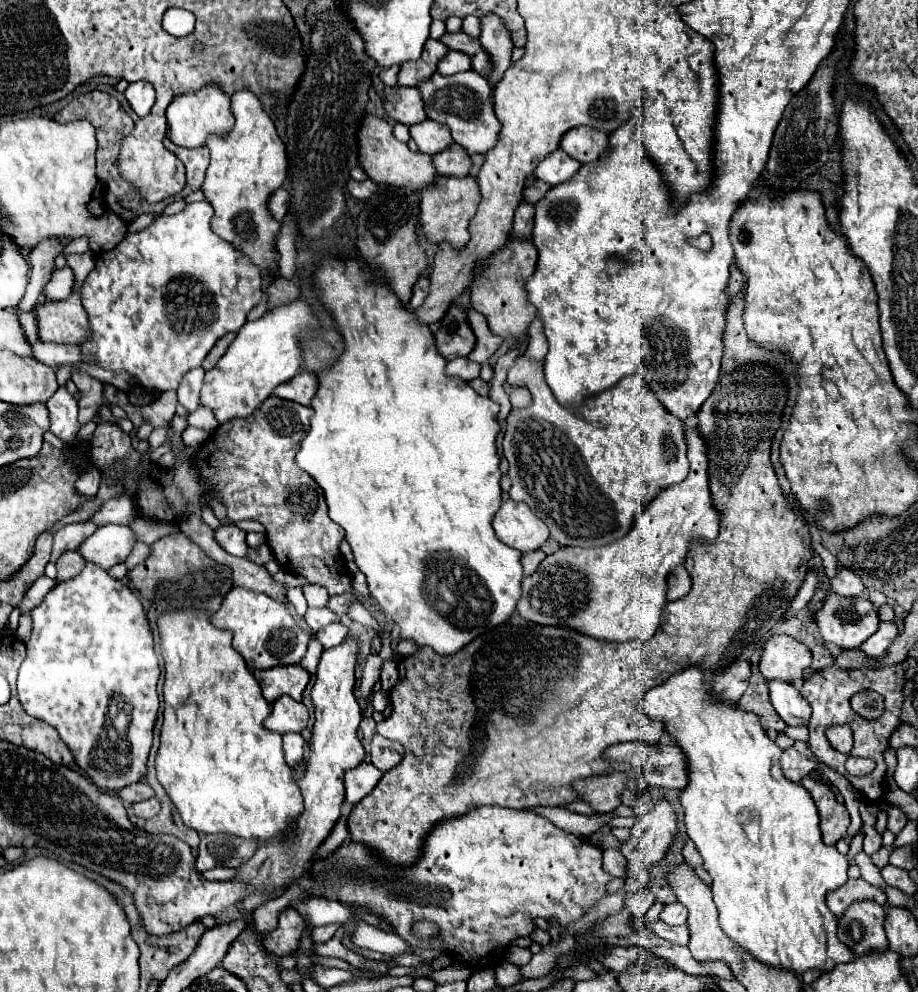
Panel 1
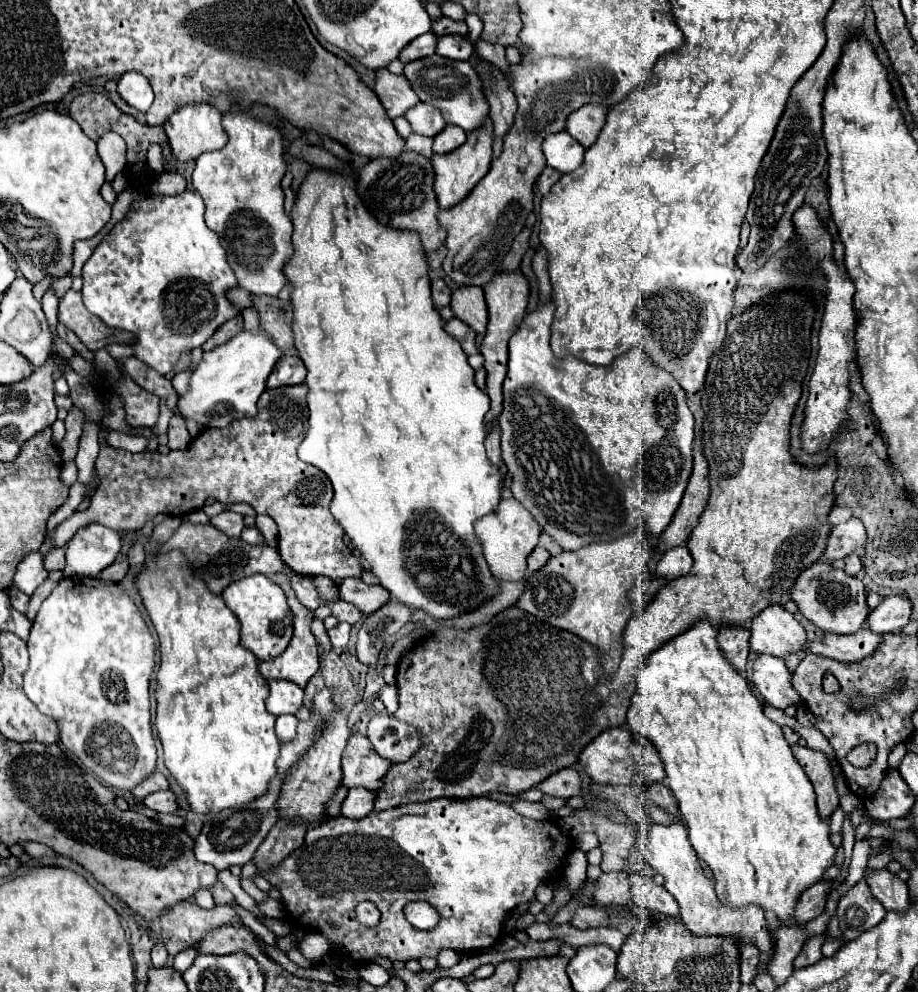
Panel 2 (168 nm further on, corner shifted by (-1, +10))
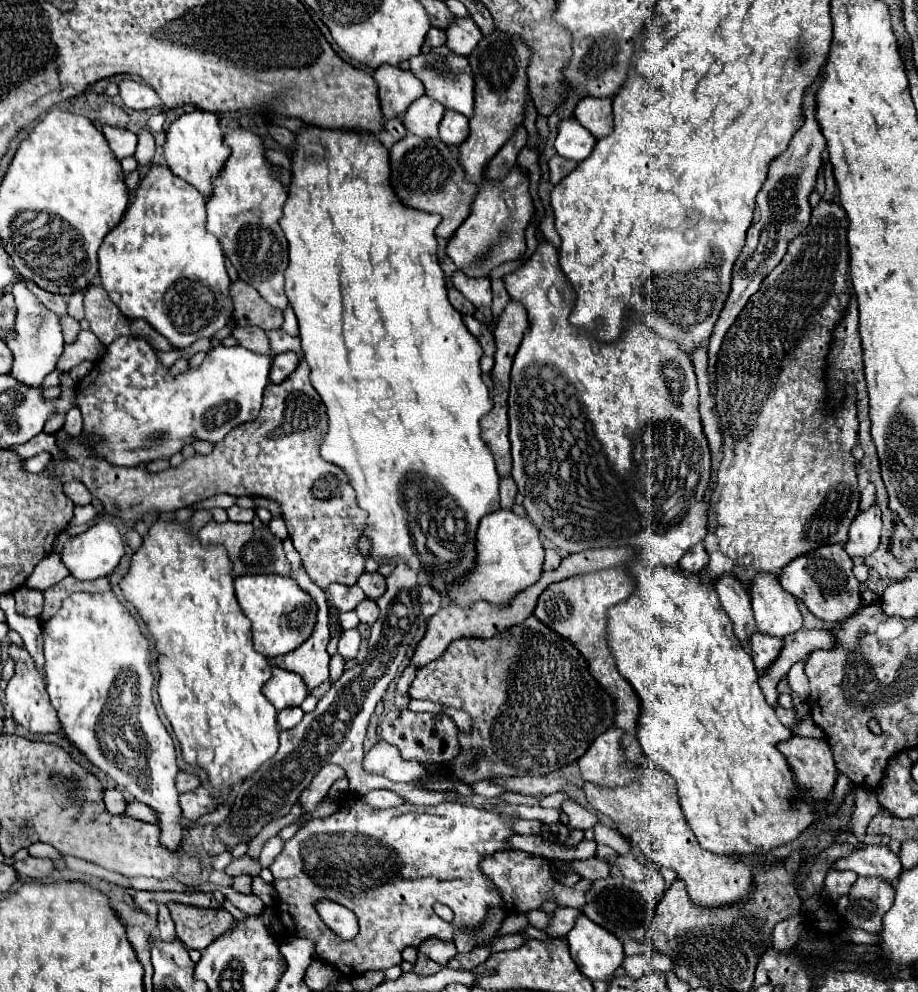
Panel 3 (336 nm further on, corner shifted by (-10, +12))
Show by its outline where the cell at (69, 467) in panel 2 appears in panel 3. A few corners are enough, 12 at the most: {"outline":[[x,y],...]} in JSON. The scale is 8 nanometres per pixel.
{"outline":[[79,480],[65,484],[63,492],[75,506],[91,504],[91,494]]}

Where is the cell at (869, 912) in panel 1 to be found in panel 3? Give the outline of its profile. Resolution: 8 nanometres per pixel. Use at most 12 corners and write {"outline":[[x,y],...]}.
{"outline":[[859,876],[849,892],[847,922],[879,932],[895,890]]}

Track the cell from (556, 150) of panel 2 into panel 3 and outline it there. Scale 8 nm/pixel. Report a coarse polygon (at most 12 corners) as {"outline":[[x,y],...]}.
{"outline":[[575,118],[559,122],[555,150],[581,162],[595,136]]}

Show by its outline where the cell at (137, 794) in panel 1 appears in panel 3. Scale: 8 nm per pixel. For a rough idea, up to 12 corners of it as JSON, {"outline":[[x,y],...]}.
{"outline":[[177,774],[177,790],[191,792],[199,784],[195,774]]}

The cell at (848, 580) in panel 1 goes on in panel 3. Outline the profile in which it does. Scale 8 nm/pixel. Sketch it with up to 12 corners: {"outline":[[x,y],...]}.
{"outline":[[877,504],[851,522],[845,550],[867,558],[881,538]]}

